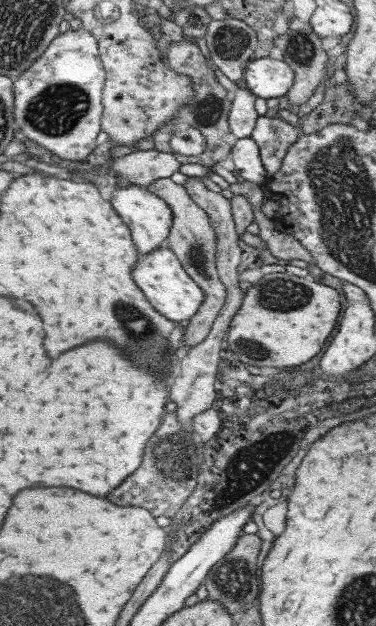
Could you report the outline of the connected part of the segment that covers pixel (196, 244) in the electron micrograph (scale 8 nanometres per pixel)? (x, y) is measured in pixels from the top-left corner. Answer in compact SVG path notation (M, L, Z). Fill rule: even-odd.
M170 178L158 179L150 187L150 192L156 196L163 197L171 205L175 213L175 222L171 230L171 236L166 245L178 256L186 272L198 283L198 286L205 292L206 300L200 306L198 314L189 321L187 332L184 335L183 343L194 347L202 343L210 334L210 329L214 326L214 321L218 318L218 313L224 306L226 291L224 283L220 280L218 262L218 235L216 229L210 221L208 213L202 209L192 198L187 188L180 184L174 184Z

